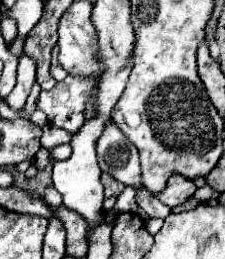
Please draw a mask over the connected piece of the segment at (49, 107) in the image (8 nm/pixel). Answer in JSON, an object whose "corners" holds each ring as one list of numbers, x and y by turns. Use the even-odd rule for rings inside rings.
{"corners":[[68,75,54,89,40,93,38,109,46,113,52,125,74,134,84,124,84,99,92,87,91,79]]}

